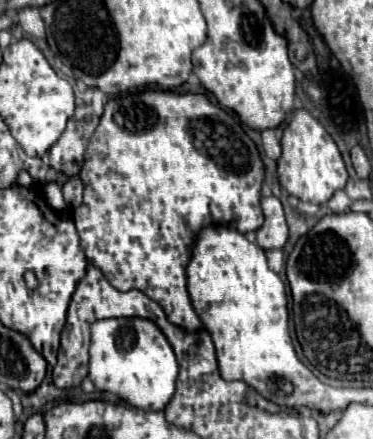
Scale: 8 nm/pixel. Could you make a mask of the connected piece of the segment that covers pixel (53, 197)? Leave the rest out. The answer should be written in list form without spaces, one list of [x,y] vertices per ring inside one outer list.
[[[51,182],[51,184],[47,184],[47,186],[43,188],[43,196],[47,198],[47,202],[49,202],[49,206],[51,206],[53,210],[59,210],[59,212],[63,212],[65,216],[69,216],[69,206],[65,204],[63,194],[61,194],[61,190],[59,190],[59,186],[57,186],[55,182]]]

